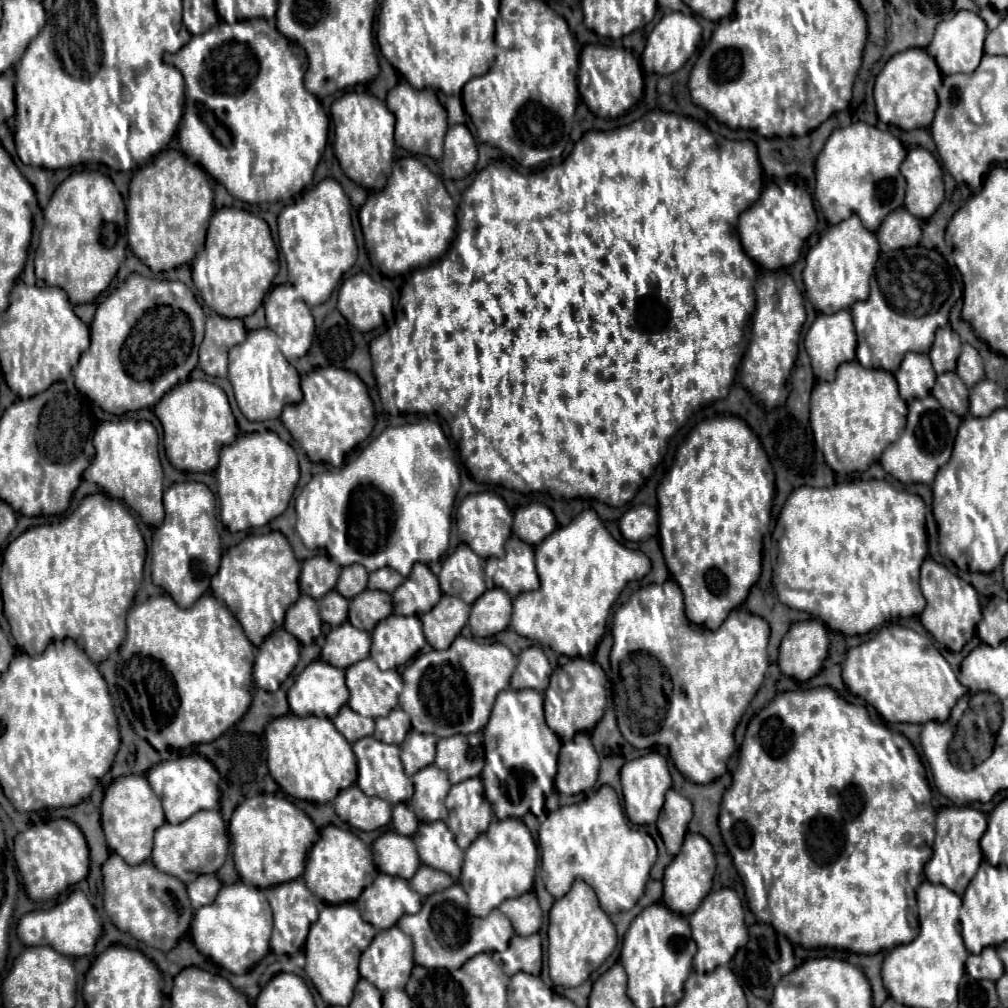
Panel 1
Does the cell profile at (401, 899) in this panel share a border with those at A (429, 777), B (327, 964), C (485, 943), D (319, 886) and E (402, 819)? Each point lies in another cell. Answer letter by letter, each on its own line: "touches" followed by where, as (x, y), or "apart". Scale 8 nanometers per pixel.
A: apart
B: touches (367, 922)
C: touches (409, 913)
D: touches (368, 885)
E: apart

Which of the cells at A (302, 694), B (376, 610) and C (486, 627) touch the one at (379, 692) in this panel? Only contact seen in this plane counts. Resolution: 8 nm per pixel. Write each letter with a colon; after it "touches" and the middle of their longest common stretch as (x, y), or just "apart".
A: touches (347, 686)
B: apart
C: apart

